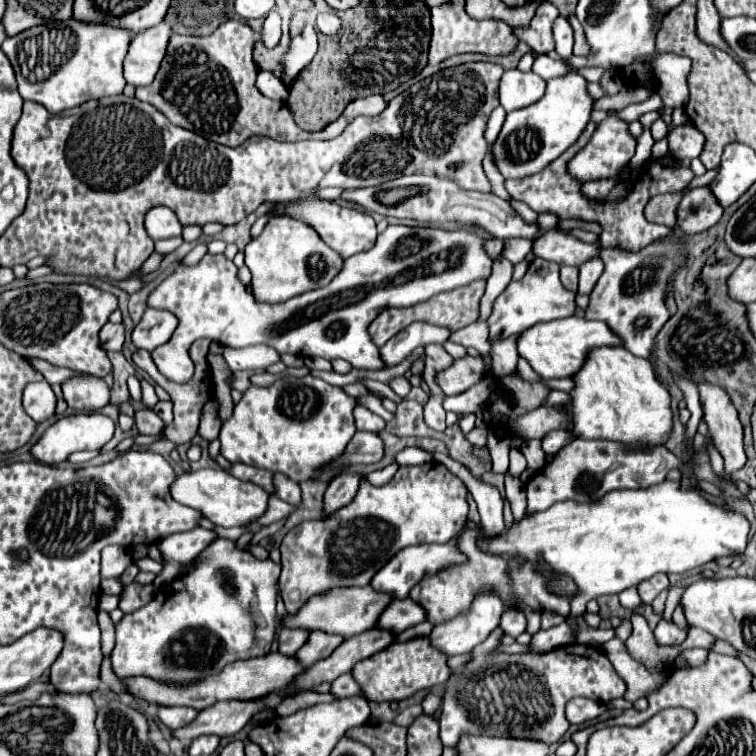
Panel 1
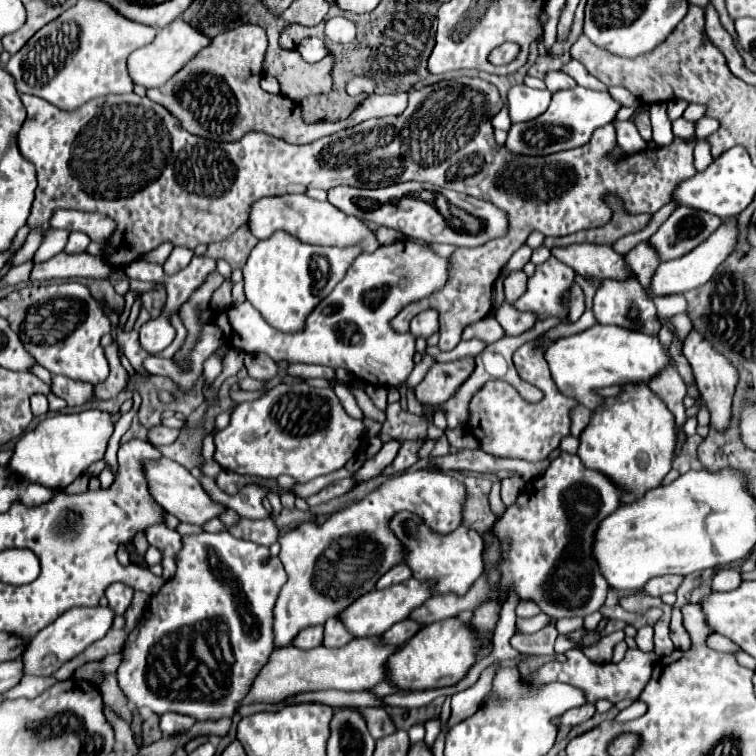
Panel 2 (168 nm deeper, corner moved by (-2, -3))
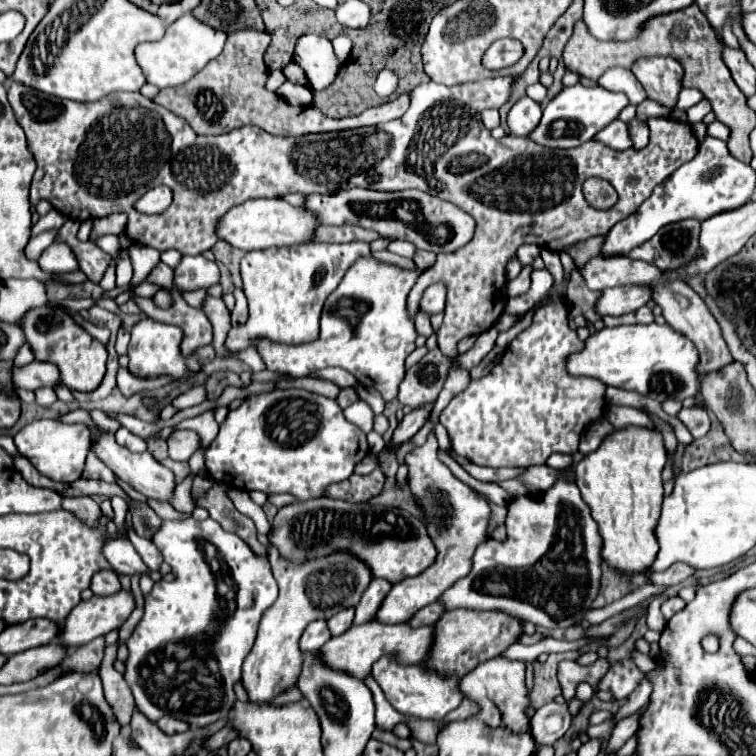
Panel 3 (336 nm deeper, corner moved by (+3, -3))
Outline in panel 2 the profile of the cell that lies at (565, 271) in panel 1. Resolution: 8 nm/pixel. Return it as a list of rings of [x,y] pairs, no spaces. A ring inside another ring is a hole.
[[[577,282],[569,286],[569,322],[577,322],[585,310],[585,294]]]

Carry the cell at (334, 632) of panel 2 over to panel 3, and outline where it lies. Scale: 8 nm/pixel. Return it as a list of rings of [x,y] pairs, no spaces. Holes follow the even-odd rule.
[[[348,608],[348,610],[342,610],[340,614],[334,614],[328,620],[328,628],[330,628],[332,636],[344,634],[344,630],[348,630],[352,626],[352,620],[354,620],[354,608]]]

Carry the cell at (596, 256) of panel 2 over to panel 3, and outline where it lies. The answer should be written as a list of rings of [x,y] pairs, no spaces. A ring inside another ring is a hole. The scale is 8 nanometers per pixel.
[[[612,256],[612,258],[592,258],[584,268],[582,276],[586,278],[586,284],[590,290],[606,290],[614,286],[626,286],[626,284],[638,284],[638,286],[648,286],[652,290],[652,300],[662,308],[662,316],[666,322],[678,330],[680,334],[688,336],[692,344],[698,348],[700,354],[700,374],[708,374],[712,370],[718,370],[726,364],[730,364],[734,358],[730,356],[730,350],[722,338],[720,326],[716,324],[714,316],[708,312],[708,306],[702,302],[702,298],[682,280],[670,280],[662,270],[648,262],[640,260],[630,260],[628,256]]]

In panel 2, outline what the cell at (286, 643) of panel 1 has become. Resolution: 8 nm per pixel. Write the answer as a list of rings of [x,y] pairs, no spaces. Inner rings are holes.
[[[309,626],[301,630],[301,634],[297,634],[297,640],[293,640],[293,644],[299,650],[311,650],[315,646],[321,646],[321,640],[323,640],[323,626]]]

